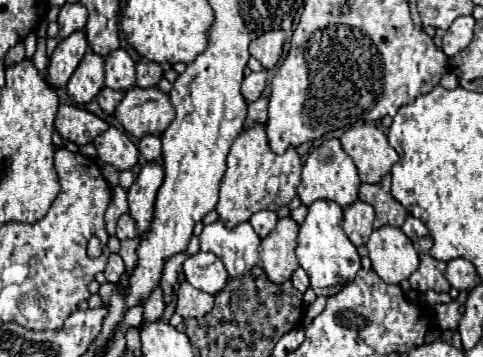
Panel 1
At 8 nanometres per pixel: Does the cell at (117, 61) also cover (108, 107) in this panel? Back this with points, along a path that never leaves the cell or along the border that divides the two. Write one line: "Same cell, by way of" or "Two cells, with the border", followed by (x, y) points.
Two cells, with the border (105, 87), (124, 93)

